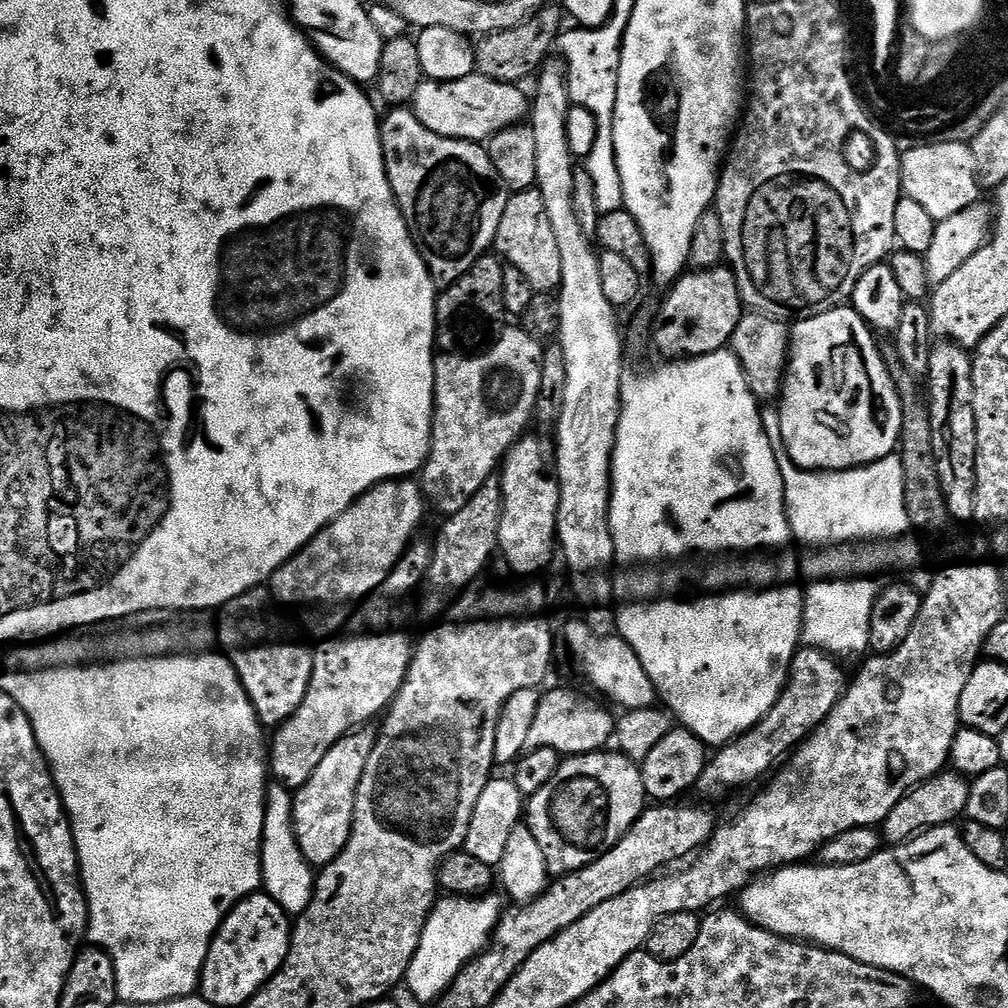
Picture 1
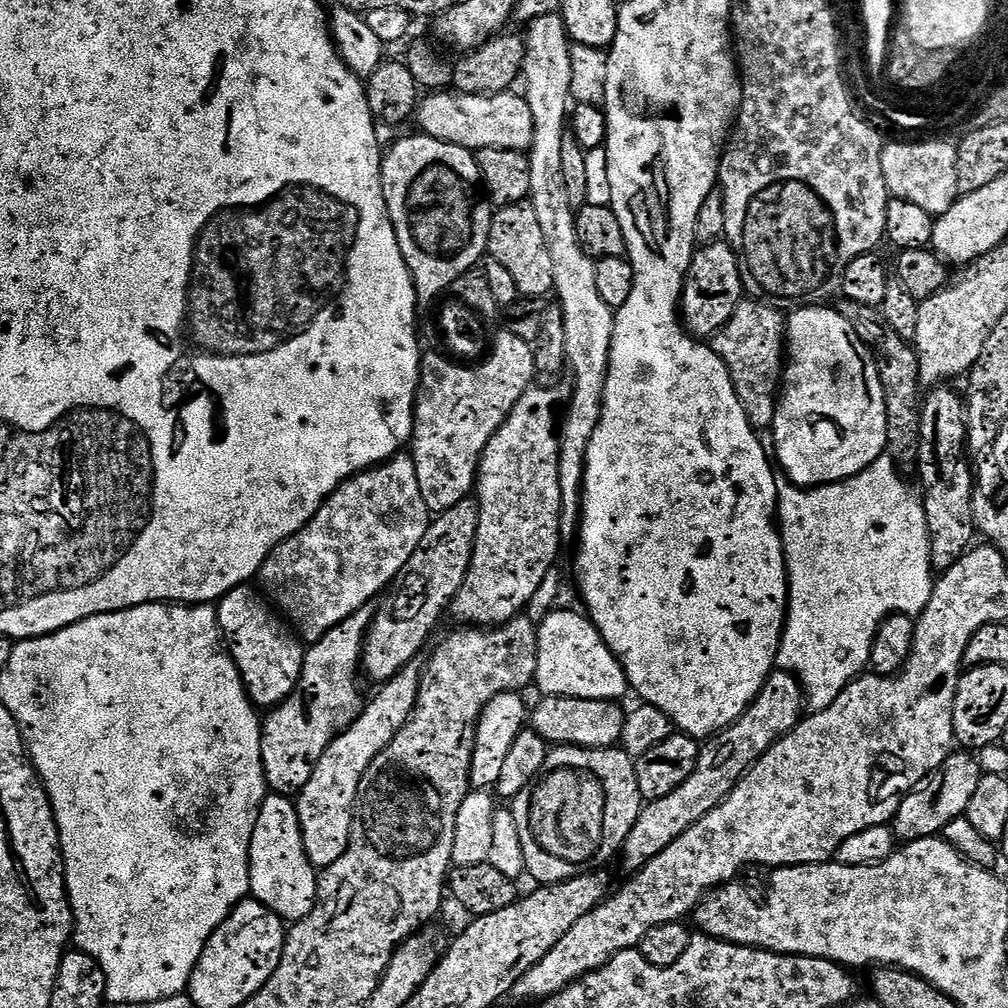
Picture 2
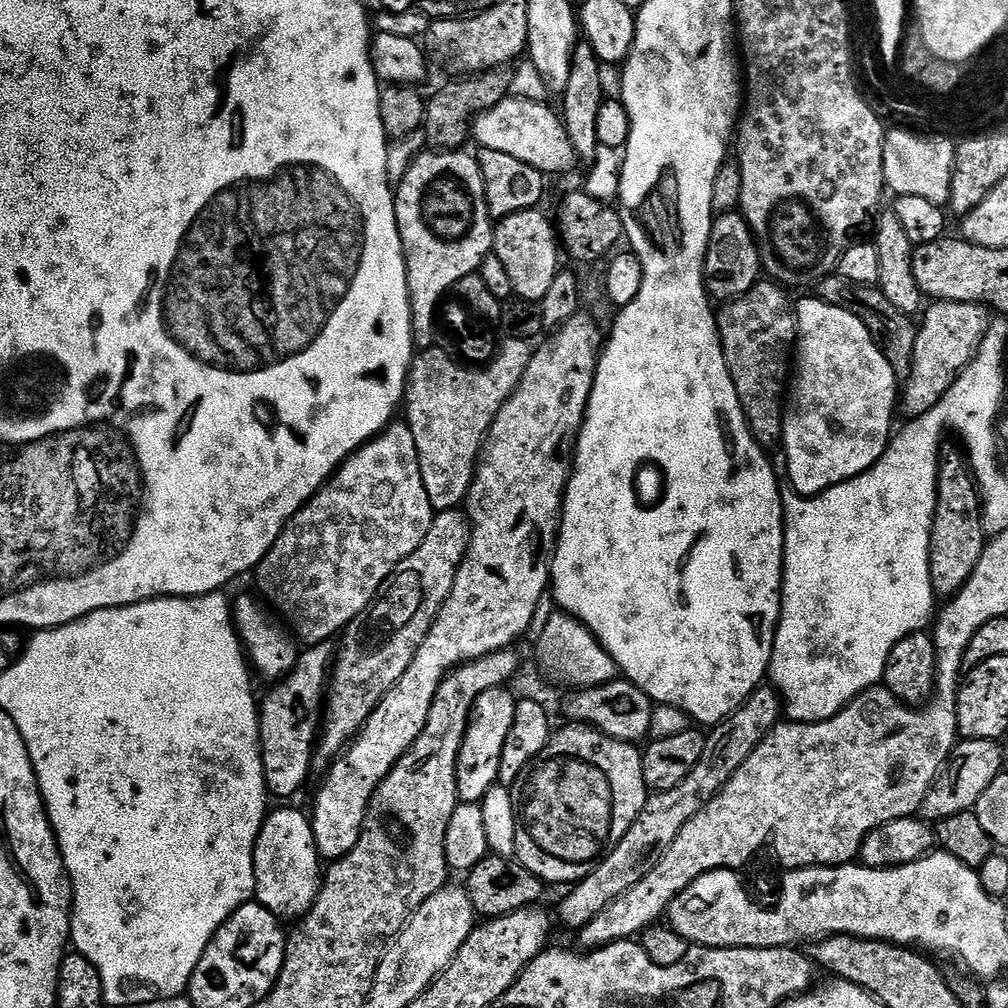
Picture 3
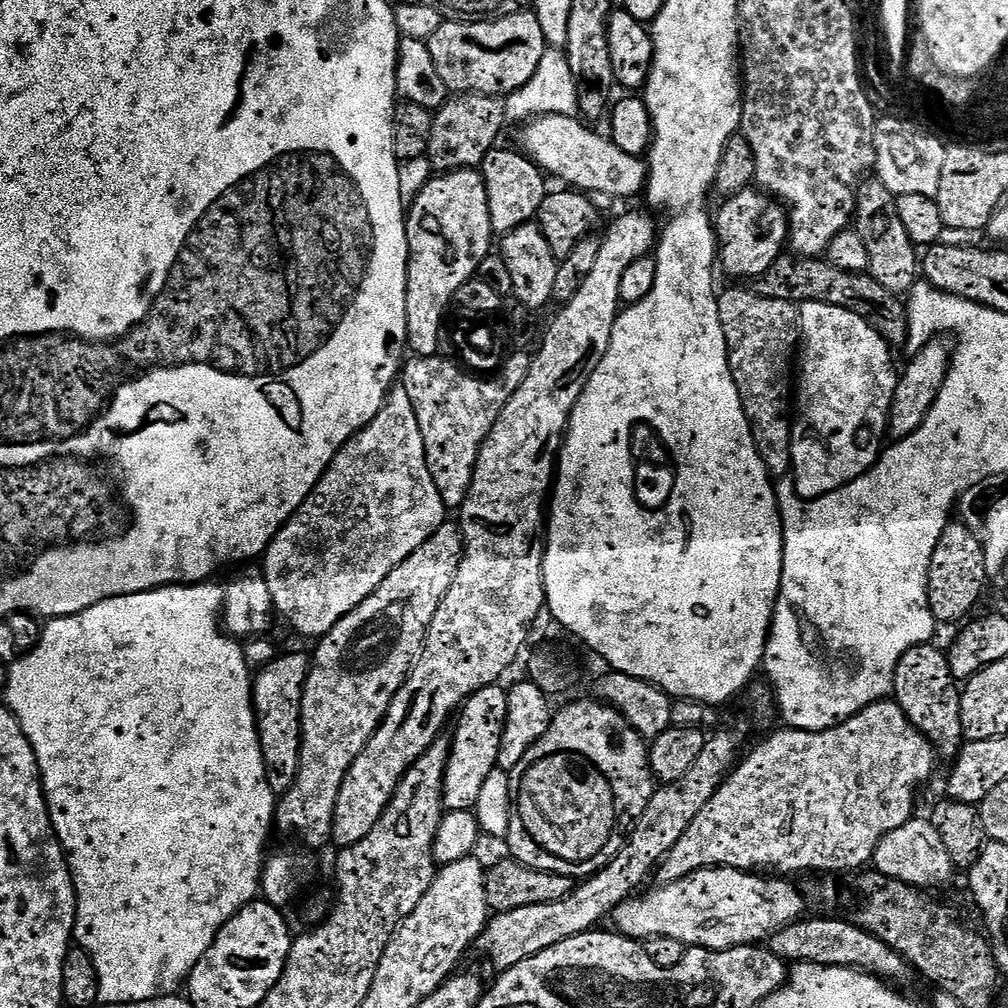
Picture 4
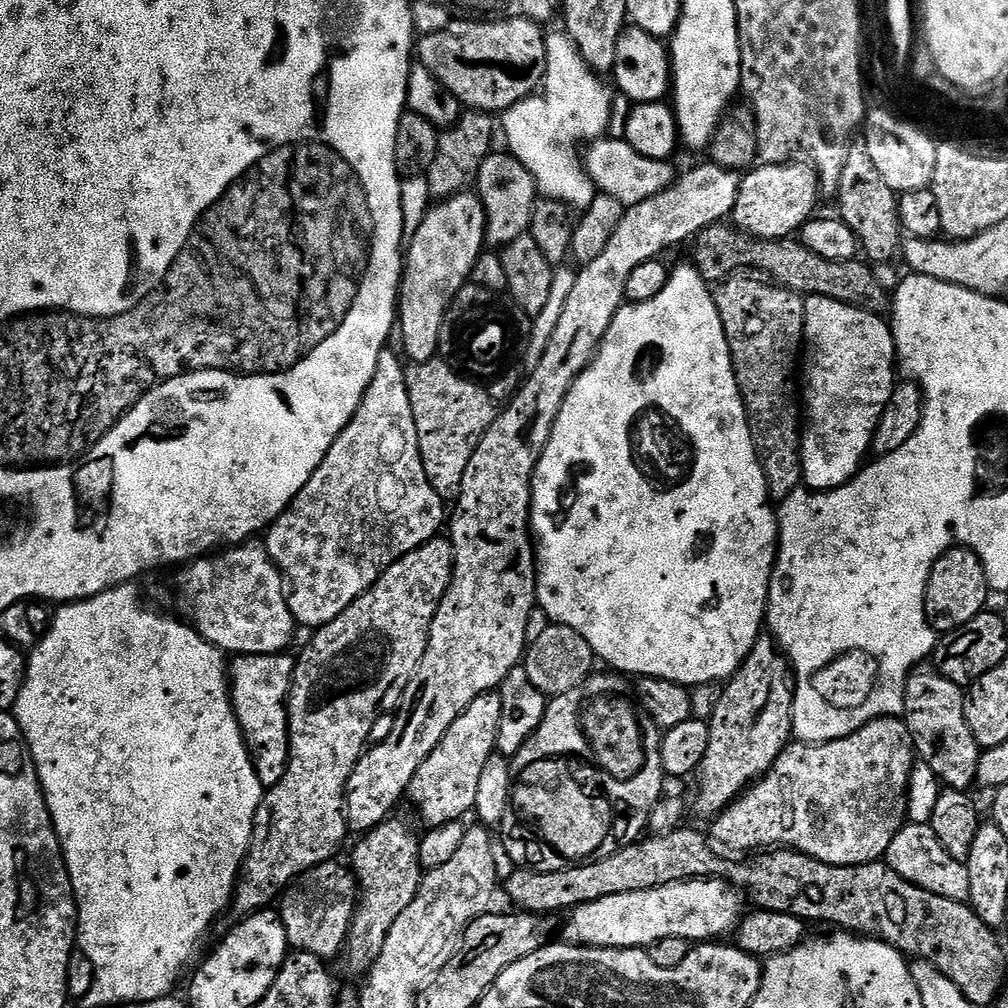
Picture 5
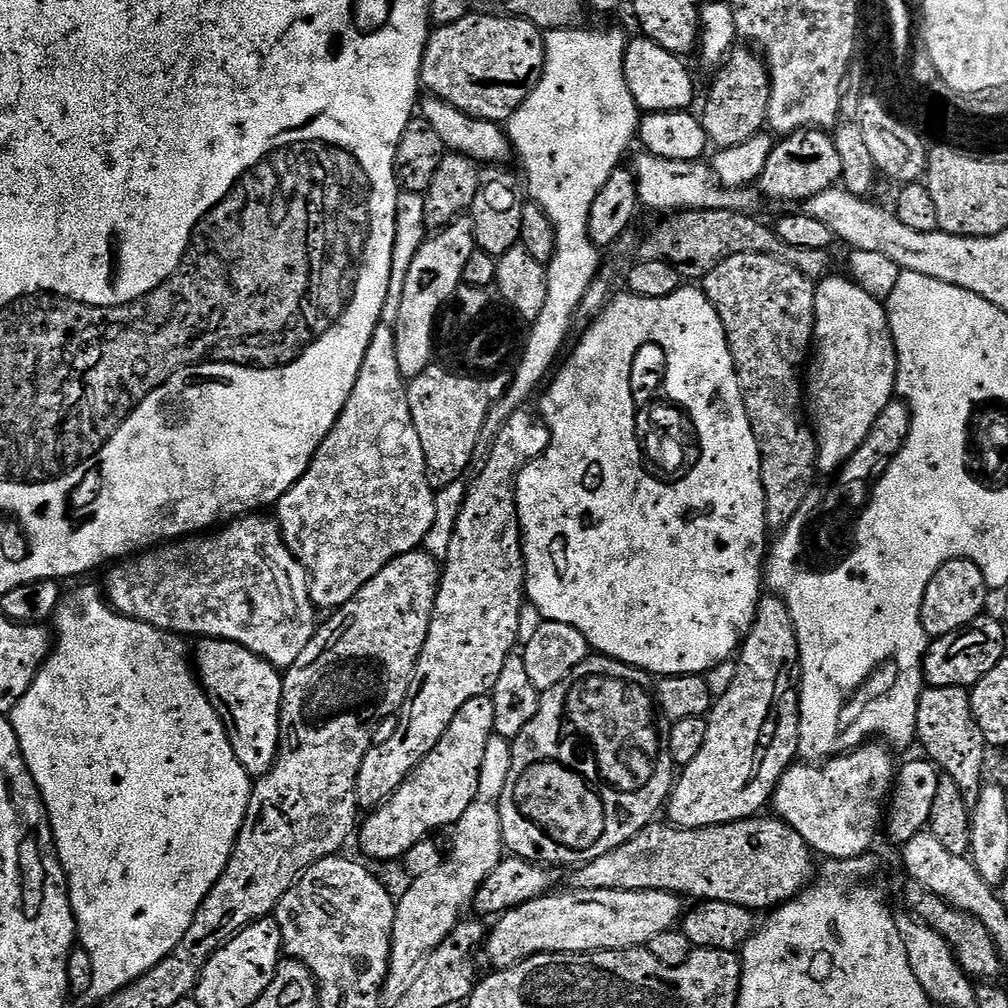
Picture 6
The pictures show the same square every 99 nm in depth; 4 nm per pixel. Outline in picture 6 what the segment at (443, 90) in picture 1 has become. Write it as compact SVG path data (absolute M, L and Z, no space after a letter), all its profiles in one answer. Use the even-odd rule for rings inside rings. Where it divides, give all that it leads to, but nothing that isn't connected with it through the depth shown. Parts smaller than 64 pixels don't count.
M640 154L634 167L636 189L643 207L653 208L659 214L675 214L681 210L718 210L725 208L731 212L755 213L756 203L762 200L761 193L746 188L726 188L717 180L715 173L707 163L695 160L671 160Z

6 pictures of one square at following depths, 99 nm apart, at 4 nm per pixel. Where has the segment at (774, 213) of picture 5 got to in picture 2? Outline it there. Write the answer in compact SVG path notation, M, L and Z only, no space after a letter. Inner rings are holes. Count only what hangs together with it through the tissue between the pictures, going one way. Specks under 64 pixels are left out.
M705 243L693 256L688 279L684 281L682 320L687 331L697 338L715 337L721 328L728 325L734 310L745 299L744 280L741 257L731 243Z

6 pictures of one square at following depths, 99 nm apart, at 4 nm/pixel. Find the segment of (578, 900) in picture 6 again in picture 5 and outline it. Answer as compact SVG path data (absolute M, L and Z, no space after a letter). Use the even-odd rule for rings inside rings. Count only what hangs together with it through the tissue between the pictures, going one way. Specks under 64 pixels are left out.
M723 878L679 880L676 884L610 894L571 909L563 939L590 948L647 949L658 938L686 938L690 942L712 942L723 932L731 933L742 919L740 896Z

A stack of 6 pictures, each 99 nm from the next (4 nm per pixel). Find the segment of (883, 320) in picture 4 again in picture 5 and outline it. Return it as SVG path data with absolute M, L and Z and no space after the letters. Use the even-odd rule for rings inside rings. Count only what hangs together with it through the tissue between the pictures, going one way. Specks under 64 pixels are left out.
M728 222L703 228L699 236L695 237L692 246L691 263L695 264L702 278L709 282L723 282L741 270L757 268L758 271L765 272L760 274L767 277L771 283L804 298L834 298L858 310L877 314L887 313L890 308L890 292L878 284L873 269L860 258L830 262L830 258L821 258L820 255L814 254L814 250L806 250L806 246L802 246L799 239L758 240L747 236Z

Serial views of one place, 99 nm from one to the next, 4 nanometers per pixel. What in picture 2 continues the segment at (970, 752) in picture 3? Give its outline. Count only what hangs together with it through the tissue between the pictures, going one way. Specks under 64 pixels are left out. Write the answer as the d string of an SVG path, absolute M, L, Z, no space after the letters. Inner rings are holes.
M953 751L939 772L916 791L901 799L894 817L894 831L897 837L904 840L926 836L939 837L945 826L954 822L954 818L967 813L970 798L974 798L974 792L978 790L981 775L980 761L971 751Z

